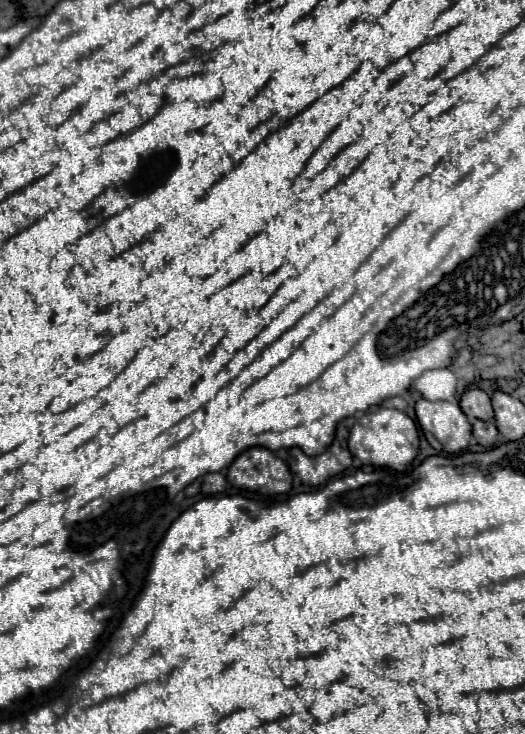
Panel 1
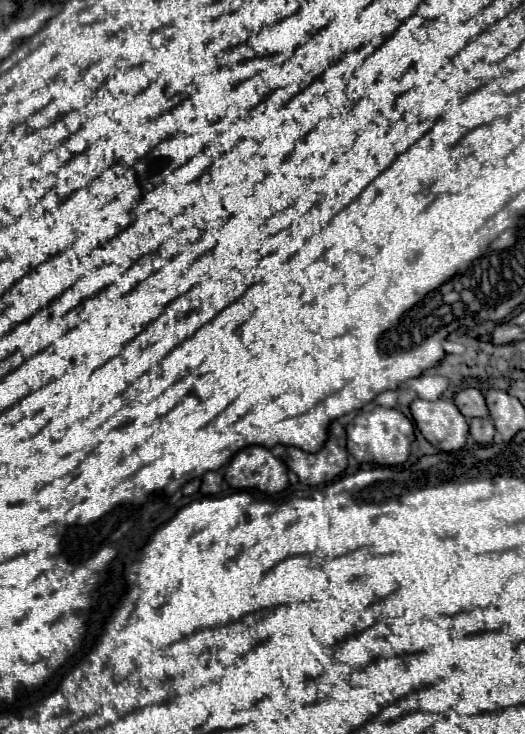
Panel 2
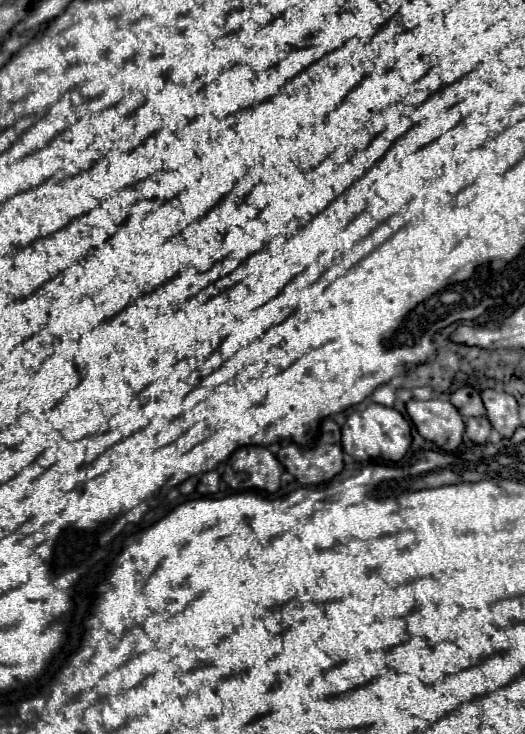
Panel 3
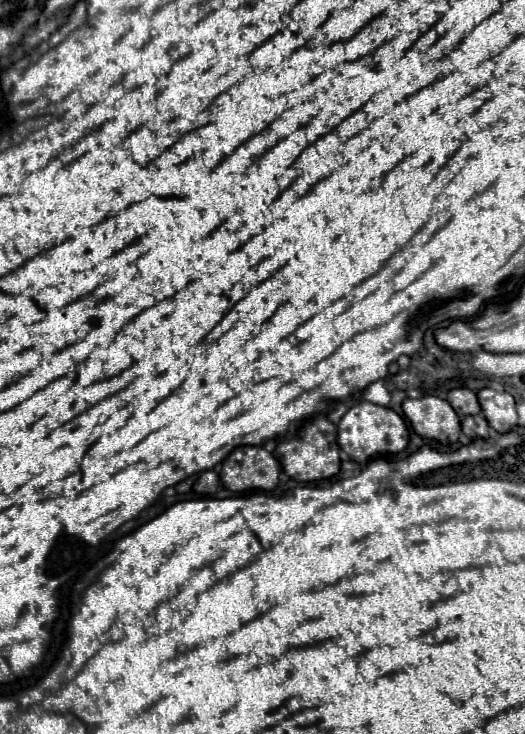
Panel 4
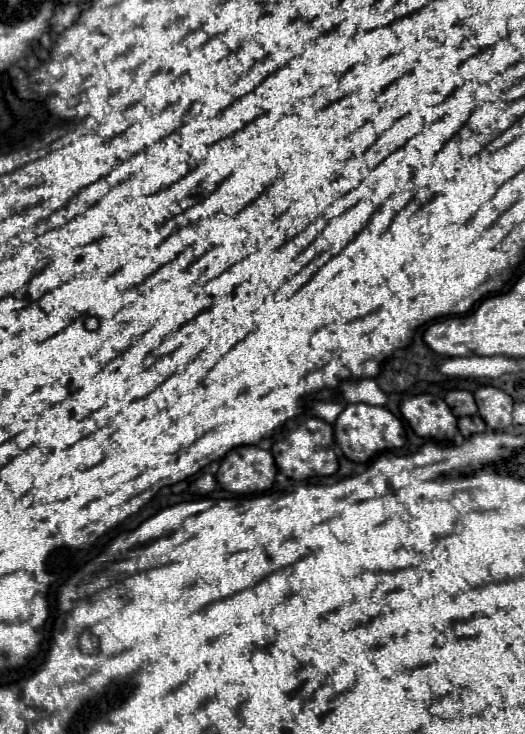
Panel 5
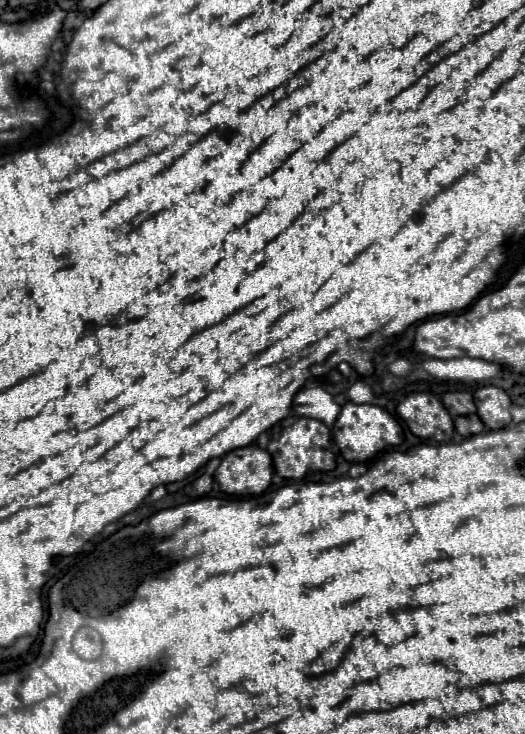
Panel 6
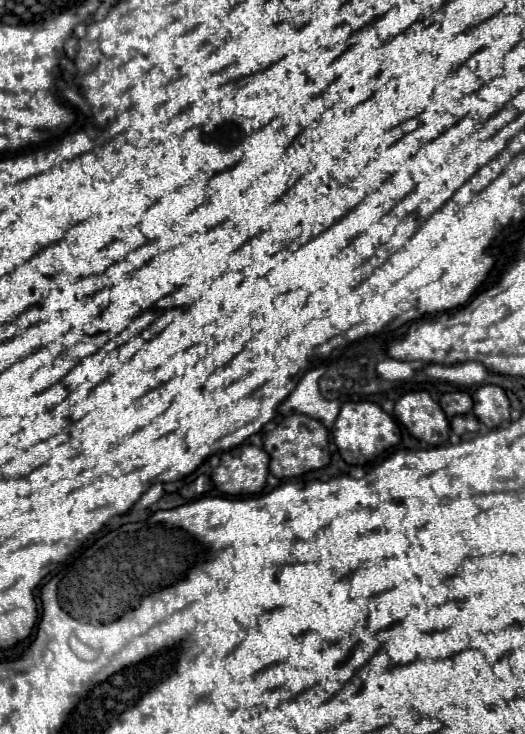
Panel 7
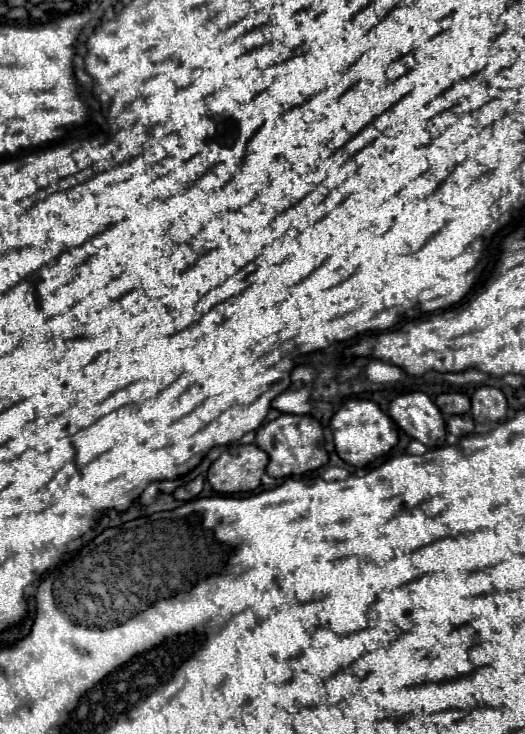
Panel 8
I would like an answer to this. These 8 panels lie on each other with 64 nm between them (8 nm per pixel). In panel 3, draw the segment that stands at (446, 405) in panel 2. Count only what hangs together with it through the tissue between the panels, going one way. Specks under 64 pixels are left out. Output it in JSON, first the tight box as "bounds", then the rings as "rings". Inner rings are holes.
{"bounds":[406,400,466,452],"rings":[[[410,400],[406,404],[406,412],[420,436],[434,442],[438,448],[454,452],[462,444],[466,426],[460,412],[456,412],[456,408],[448,400]]]}

